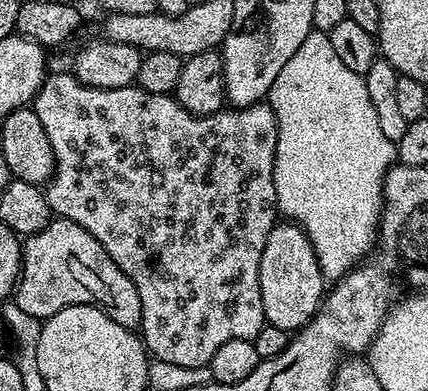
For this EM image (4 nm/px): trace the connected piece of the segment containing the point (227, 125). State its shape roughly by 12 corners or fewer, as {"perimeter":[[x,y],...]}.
{"perimeter":[[48,74],[52,216],[137,285],[156,360],[265,326],[266,103]]}

